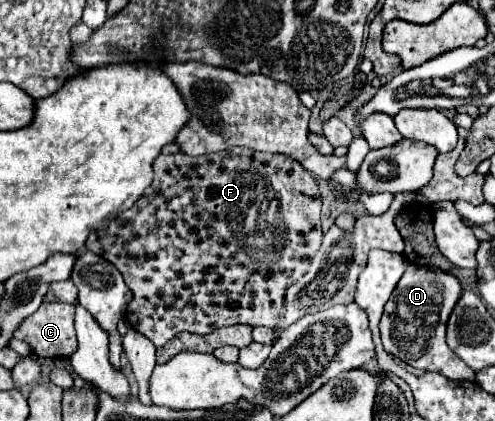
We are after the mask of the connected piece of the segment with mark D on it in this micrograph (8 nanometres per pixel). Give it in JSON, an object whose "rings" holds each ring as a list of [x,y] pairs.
{"rings":[[[409,265],[403,273],[403,279],[395,287],[395,293],[391,293],[379,323],[385,351],[421,371],[441,373],[451,381],[475,381],[475,371],[455,357],[445,343],[445,325],[455,301],[459,299],[459,293],[461,283],[453,273]]]}

